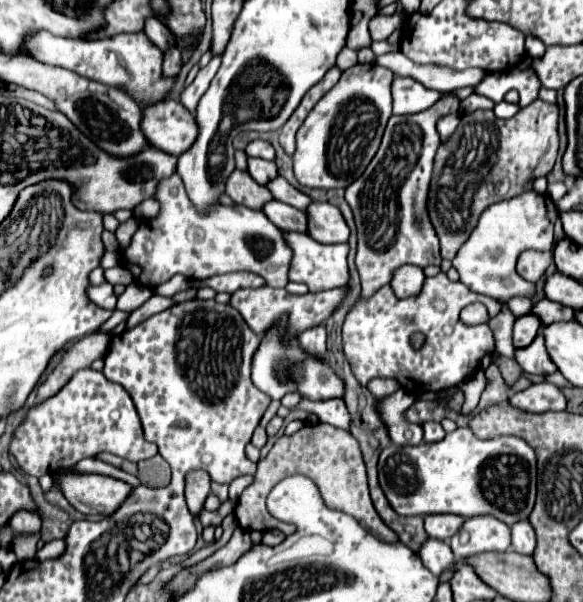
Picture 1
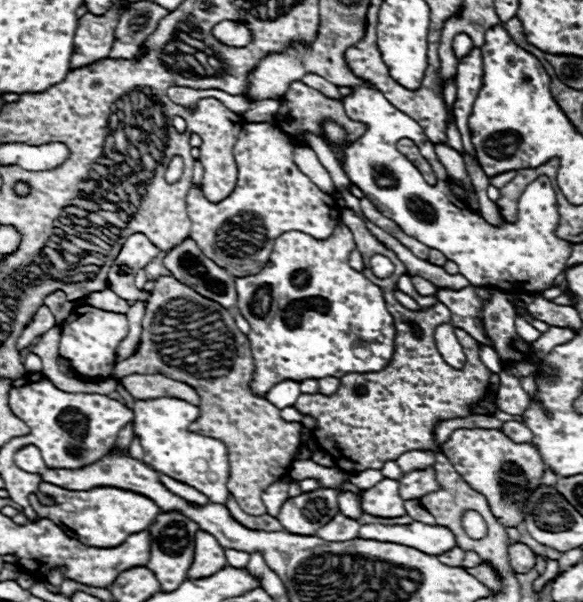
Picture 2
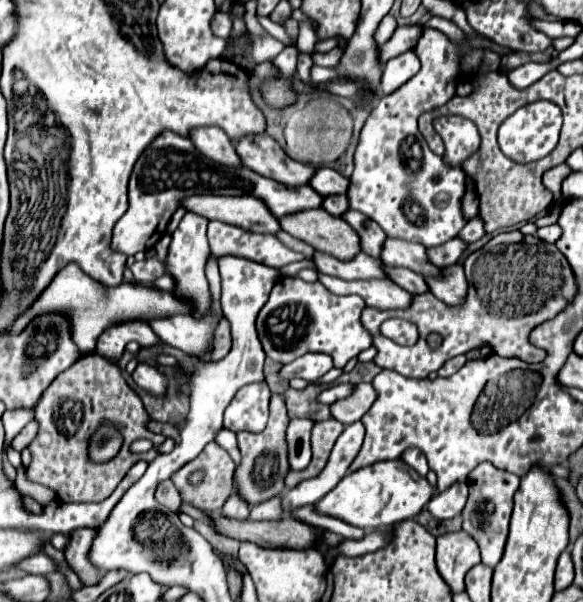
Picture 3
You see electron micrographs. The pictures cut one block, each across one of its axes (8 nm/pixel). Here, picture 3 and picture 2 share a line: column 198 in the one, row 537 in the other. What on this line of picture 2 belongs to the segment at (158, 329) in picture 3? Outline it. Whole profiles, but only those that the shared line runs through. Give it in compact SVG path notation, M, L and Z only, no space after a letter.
M338 514L338 516L334 516L334 520L330 520L330 524L324 524L322 528L318 528L318 532L314 536L322 538L326 542L344 542L344 540L358 538L360 526L362 524L358 520Z

